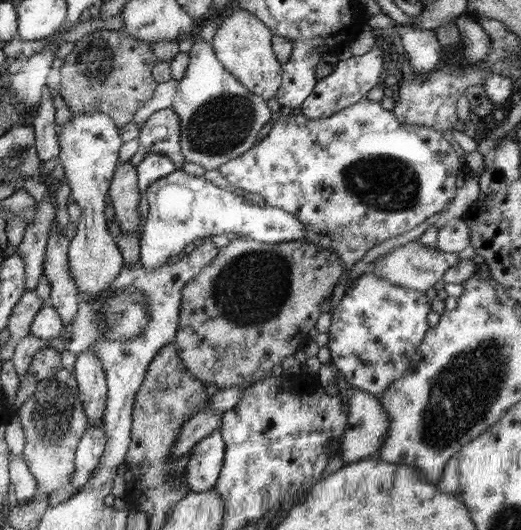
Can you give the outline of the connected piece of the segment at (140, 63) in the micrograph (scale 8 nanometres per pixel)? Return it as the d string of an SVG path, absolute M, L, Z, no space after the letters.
M97 29L74 42L73 51L65 57L65 63L59 72L61 73L61 88L59 90L62 98L68 104L70 112L104 112L122 127L134 119L134 114L149 100L155 92L157 82L152 72L155 70L158 58L153 53L154 46L129 36L125 31Z

